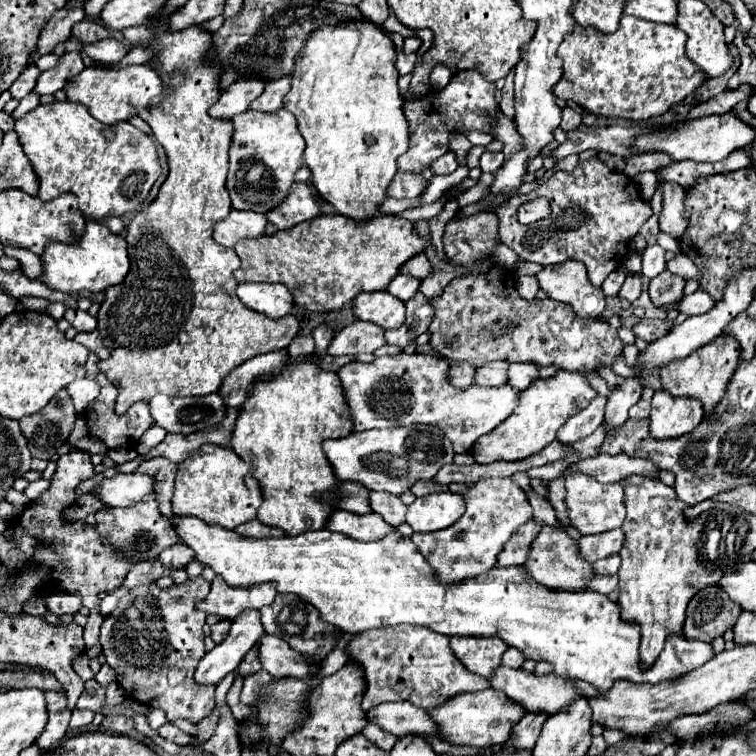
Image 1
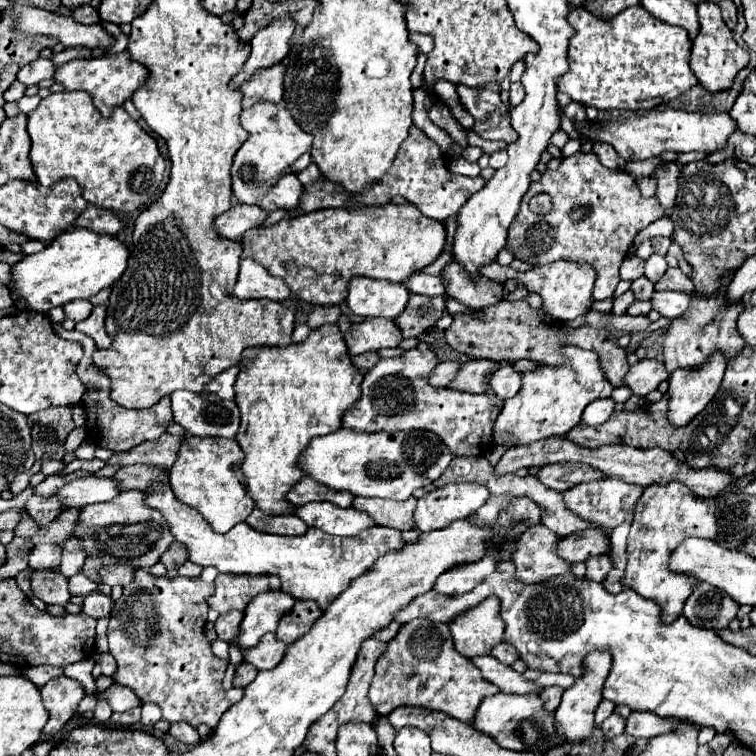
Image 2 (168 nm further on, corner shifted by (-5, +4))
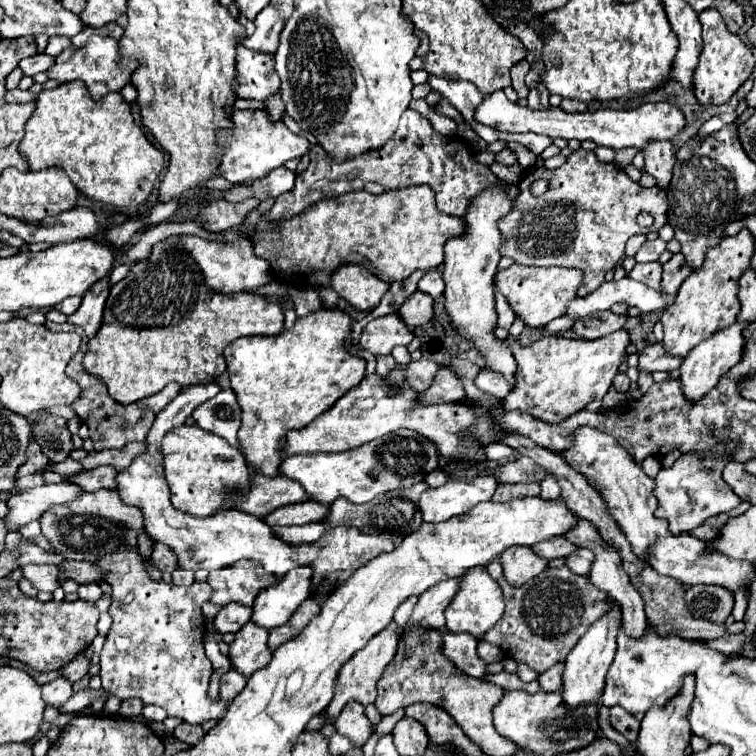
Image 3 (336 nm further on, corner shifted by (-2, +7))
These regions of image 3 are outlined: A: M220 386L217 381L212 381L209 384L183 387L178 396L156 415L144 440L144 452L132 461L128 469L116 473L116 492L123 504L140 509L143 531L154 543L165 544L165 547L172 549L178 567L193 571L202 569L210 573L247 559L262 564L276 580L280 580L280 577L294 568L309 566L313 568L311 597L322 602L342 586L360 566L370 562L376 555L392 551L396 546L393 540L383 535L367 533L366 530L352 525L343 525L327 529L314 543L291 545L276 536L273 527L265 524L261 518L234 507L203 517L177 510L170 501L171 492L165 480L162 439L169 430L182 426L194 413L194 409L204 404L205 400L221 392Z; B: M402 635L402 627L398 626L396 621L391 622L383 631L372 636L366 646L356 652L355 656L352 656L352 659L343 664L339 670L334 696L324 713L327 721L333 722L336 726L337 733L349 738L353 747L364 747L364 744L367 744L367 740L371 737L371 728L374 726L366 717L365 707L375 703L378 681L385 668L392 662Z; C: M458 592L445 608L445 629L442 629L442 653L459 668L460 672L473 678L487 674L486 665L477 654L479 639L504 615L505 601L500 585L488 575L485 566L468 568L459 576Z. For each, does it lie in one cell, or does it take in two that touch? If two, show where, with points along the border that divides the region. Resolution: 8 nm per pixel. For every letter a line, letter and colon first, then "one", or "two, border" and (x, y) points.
A: one
B: two, border (365, 706), (356, 699), (350, 699), (333, 722)
C: two, border (445, 629), (455, 632), (467, 631), (478, 639)

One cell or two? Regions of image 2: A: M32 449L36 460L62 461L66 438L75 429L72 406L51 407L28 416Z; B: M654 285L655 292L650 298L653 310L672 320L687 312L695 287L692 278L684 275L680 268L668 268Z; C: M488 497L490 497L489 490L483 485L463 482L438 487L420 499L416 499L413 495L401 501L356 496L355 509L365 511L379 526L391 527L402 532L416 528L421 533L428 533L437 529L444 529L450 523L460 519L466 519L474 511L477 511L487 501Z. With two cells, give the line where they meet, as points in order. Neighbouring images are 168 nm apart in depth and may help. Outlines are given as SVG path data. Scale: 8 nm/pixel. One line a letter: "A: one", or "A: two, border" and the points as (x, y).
A: one
B: two, border (655, 291), (675, 290), (692, 294)
C: two, border (416, 499), (412, 515), (415, 527)

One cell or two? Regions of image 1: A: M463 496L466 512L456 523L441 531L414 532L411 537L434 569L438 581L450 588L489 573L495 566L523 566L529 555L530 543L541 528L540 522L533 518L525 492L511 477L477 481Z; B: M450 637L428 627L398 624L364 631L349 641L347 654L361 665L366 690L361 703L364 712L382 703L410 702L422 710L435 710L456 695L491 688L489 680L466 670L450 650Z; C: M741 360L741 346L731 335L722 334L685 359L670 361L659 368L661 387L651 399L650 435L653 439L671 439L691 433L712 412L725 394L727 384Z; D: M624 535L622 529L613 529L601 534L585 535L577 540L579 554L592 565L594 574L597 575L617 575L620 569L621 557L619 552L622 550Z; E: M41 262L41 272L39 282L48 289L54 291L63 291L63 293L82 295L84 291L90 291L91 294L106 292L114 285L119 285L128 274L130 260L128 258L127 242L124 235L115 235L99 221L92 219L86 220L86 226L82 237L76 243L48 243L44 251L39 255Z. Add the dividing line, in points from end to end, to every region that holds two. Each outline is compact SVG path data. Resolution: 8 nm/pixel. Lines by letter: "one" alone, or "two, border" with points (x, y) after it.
A: two, border (532, 518), (520, 524), (507, 539), (496, 555), (495, 565)
B: one
C: two, border (660, 387), (667, 389), (676, 396), (687, 395), (696, 397), (701, 402), (705, 414)
D: two, border (618, 554), (612, 554), (591, 564)
E: one

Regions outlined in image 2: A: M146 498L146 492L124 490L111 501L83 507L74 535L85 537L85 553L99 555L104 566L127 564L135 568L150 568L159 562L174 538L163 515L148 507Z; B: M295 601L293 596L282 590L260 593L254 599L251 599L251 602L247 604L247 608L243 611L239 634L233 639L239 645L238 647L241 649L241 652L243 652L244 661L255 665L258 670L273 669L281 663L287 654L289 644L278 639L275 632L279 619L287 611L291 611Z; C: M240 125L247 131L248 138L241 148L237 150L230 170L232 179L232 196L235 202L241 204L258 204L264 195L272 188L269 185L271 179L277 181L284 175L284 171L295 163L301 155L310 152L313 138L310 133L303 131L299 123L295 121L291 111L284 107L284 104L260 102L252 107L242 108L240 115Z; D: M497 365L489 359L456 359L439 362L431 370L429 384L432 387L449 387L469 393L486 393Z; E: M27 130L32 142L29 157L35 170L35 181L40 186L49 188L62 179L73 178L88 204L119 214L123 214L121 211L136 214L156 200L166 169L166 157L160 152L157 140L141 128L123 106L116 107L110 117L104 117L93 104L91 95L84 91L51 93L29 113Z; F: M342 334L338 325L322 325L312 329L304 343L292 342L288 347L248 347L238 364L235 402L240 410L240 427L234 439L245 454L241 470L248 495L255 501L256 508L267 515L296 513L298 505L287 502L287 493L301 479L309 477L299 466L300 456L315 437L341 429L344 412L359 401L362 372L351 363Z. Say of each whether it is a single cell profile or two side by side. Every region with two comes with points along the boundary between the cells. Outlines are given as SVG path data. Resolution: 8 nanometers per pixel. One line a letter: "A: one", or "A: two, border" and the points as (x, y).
A: one
B: two, border (274, 633), (268, 632), (256, 644), (243, 652)
C: one
D: two, border (462, 361), (458, 372), (447, 385)
E: one
F: one

